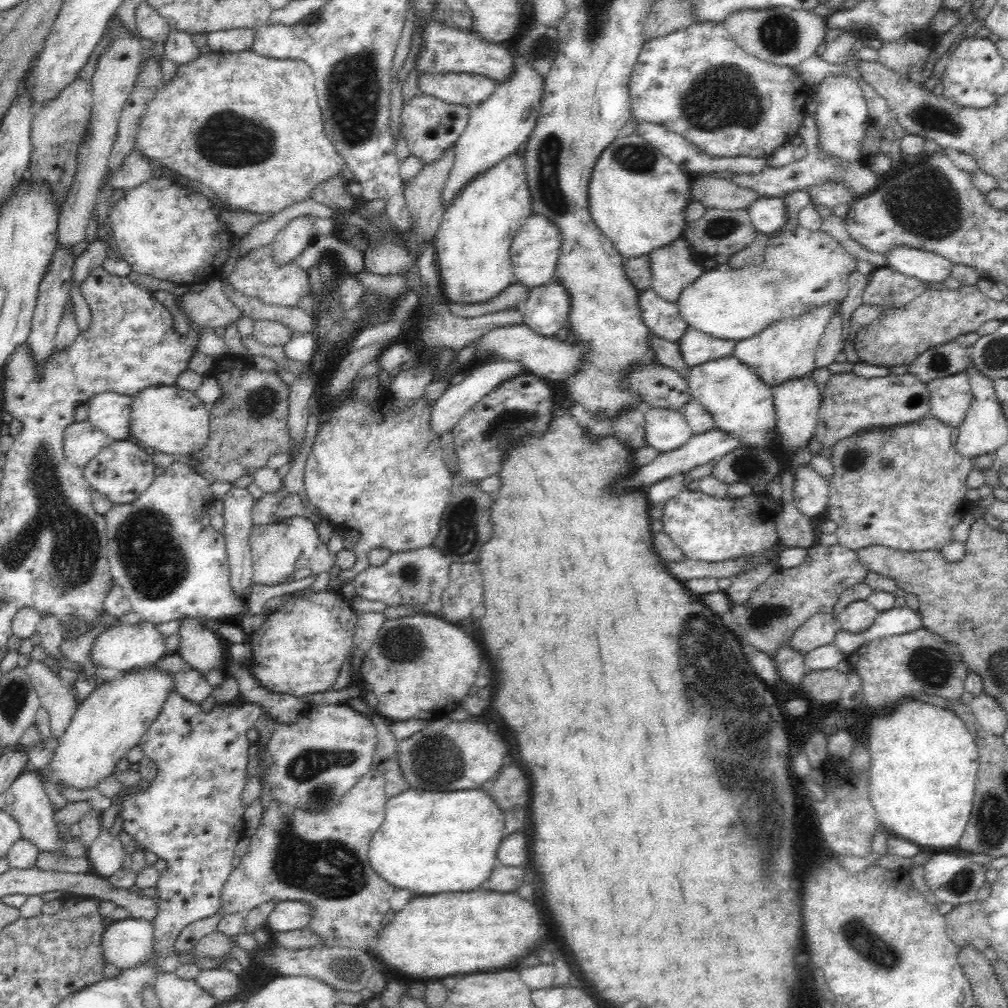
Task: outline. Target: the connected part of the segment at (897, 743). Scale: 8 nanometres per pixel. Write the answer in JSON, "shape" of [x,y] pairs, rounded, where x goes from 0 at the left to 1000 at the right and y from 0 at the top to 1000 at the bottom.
{"shape":[[[908,692],[898,693],[896,696],[884,702],[883,705],[879,705],[877,709],[871,708],[871,710],[867,710],[863,719],[859,720],[859,732],[861,733],[859,733],[858,738],[864,748],[862,760],[863,774],[861,774],[863,775],[863,780],[861,780],[862,791],[865,800],[868,802],[875,823],[881,828],[890,829],[905,837],[909,837],[909,839],[912,839],[916,843],[917,841],[929,841],[929,843],[948,841],[962,813],[967,788],[967,774],[969,764],[971,763],[970,742],[962,725],[958,723],[956,716],[944,706],[934,704],[934,702],[927,701],[923,698],[917,698],[917,696],[912,696]]]}

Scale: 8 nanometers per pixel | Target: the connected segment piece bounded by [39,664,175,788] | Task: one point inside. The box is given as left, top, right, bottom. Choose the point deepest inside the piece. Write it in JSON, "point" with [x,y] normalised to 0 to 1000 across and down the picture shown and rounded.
{"point":[114,710]}

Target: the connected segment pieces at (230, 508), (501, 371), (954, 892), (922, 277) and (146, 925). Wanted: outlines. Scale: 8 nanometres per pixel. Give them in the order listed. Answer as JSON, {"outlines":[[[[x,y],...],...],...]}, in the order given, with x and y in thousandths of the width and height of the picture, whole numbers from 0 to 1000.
{"outlines":[[[[231,484],[220,495],[222,500],[223,521],[221,529],[225,542],[227,558],[227,578],[233,593],[241,593],[242,585],[248,581],[252,569],[250,543],[248,543],[249,508],[253,495],[242,484]]],[[[488,356],[482,359],[482,361],[469,362],[461,368],[461,374],[458,379],[442,386],[438,393],[430,399],[426,415],[428,429],[435,434],[440,433],[442,429],[447,429],[452,421],[454,421],[456,415],[462,411],[462,408],[466,407],[475,397],[478,397],[480,393],[500,378],[509,376],[519,370],[522,370],[522,367],[519,366],[519,361],[498,356]]],[[[929,847],[917,857],[917,871],[923,883],[933,895],[943,898],[958,897],[969,893],[970,883],[978,877],[978,860],[967,855],[962,847]]],[[[889,246],[879,254],[883,266],[909,276],[919,284],[938,281],[943,276],[946,264],[935,253],[907,246]]],[[[126,911],[118,914],[111,914],[100,927],[100,944],[102,952],[116,958],[116,960],[135,960],[140,954],[152,951],[151,939],[153,935],[153,916],[137,911]]]]}

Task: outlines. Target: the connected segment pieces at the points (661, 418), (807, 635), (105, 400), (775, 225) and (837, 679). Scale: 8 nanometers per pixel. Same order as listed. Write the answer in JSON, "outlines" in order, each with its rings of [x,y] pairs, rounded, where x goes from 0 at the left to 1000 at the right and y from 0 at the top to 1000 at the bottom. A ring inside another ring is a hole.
{"outlines":[[[[641,405],[640,440],[658,449],[679,442],[688,429],[676,409]]],[[[810,609],[788,627],[781,641],[800,650],[812,641],[825,638],[833,624],[831,614],[825,613],[824,609]]],[[[113,388],[92,391],[84,399],[86,416],[93,425],[105,430],[111,437],[127,436],[131,396]]],[[[752,195],[742,204],[742,215],[750,229],[764,234],[773,228],[781,219],[778,211],[778,200],[775,195]]],[[[829,664],[803,666],[796,674],[796,689],[801,694],[812,694],[813,698],[830,696],[839,676],[840,669]]]]}

